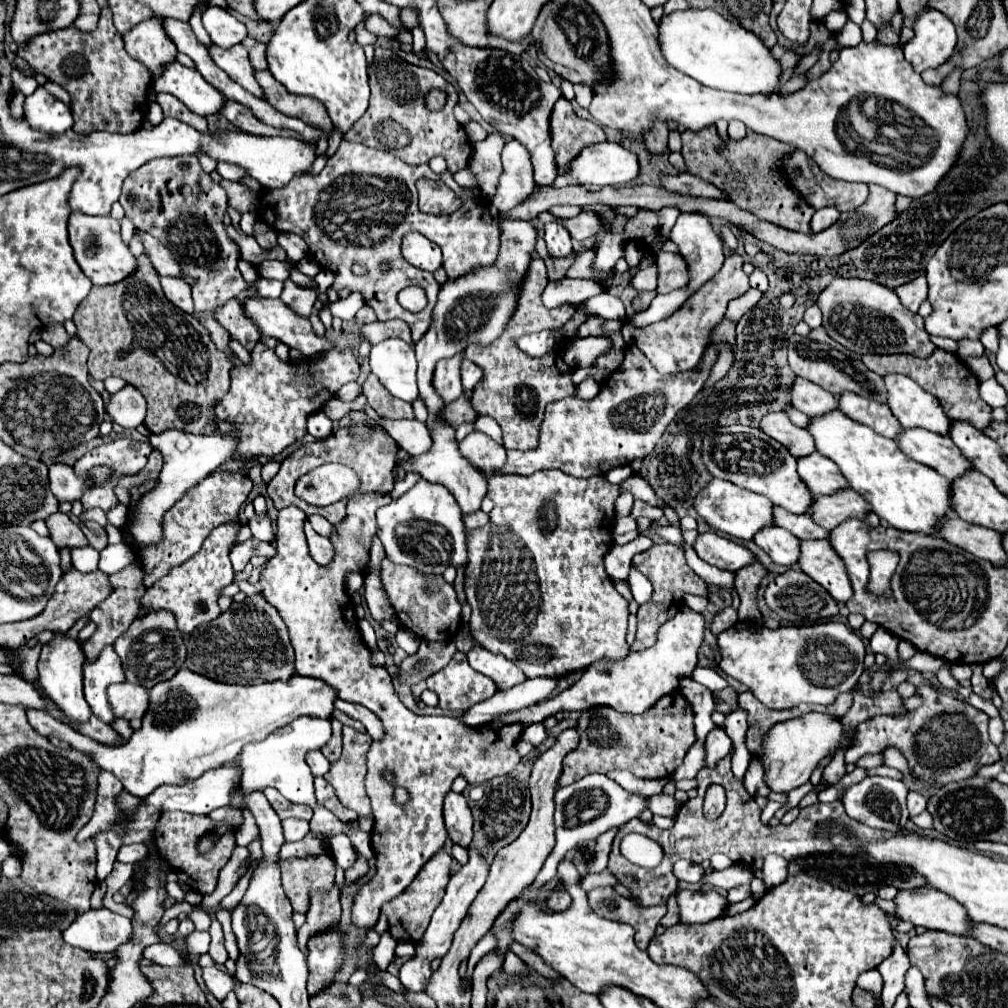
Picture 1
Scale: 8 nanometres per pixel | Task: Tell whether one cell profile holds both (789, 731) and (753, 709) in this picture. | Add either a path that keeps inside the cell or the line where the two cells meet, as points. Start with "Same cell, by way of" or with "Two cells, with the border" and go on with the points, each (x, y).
Two cells, with the border (757, 758), (762, 751), (763, 735), (775, 723), (797, 718), (799, 715), (804, 714), (804, 712), (809, 711)

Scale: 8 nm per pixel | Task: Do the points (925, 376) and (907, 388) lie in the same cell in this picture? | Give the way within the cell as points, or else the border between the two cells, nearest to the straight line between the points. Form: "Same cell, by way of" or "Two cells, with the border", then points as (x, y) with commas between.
Two cells, with the border (882, 376), (889, 373), (908, 375), (927, 393), (931, 393), (933, 397), (937, 398), (945, 415), (951, 421)

